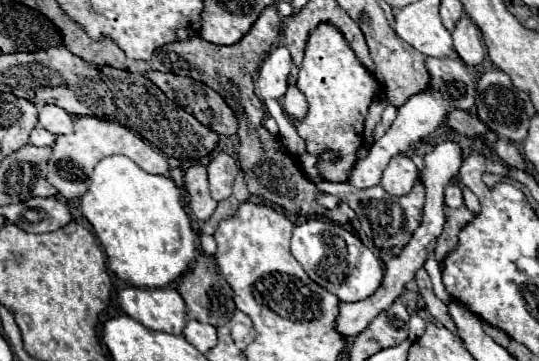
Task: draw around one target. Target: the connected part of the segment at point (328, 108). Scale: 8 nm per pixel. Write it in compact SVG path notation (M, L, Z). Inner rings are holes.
M322 23L310 33L296 85L306 95L310 105L308 117L300 123L294 123L298 135L308 143L308 153L318 157L318 165L322 165L322 173L326 173L326 181L346 181L350 177L350 169L354 167L354 153L364 143L362 131L368 107L382 93L380 83L354 57L354 51L346 45L346 39L338 33L338 29L334 29L330 23ZM326 149L338 151L340 159L336 163L322 161L320 153Z

